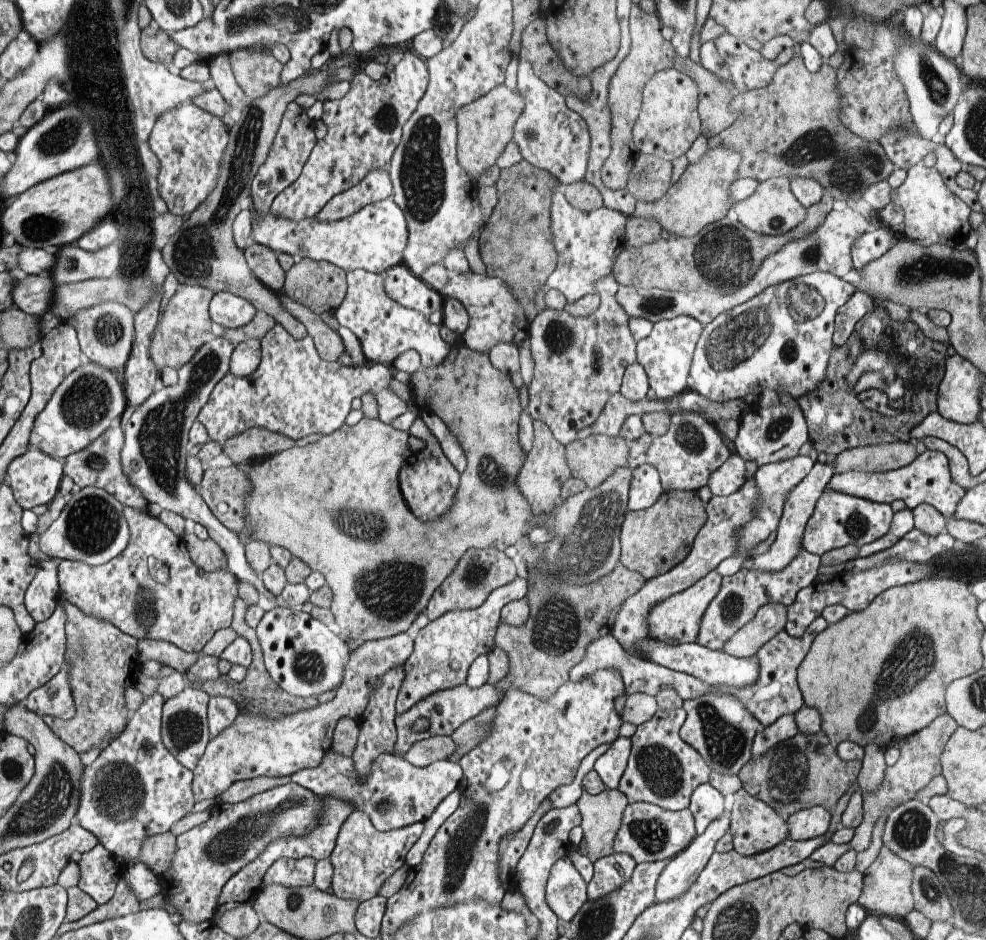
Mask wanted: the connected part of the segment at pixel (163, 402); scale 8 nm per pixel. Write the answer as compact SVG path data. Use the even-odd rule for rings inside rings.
M230 336L206 339L193 357L185 365L177 368L178 382L162 387L151 394L128 418L125 441L121 450L123 473L133 487L139 488L149 500L149 504L159 504L162 509L176 512L185 520L194 520L207 528L209 537L214 539L227 554L227 568L242 583L250 583L262 596L275 600L277 606L286 606L276 598L249 565L245 555L245 544L239 536L223 525L207 507L199 491L186 478L185 468L189 446L189 430L198 418L202 407L208 402L213 388L229 373L229 362L235 345Z

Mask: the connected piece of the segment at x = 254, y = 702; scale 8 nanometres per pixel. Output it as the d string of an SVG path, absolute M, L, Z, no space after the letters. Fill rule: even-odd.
M240 597L236 599L231 626L238 636L248 639L250 649L253 652L253 661L247 668L246 678L242 682L236 682L227 674L223 674L214 680L190 683L188 686L197 688L198 690L205 690L211 697L221 696L234 699L237 702L240 715L265 715L266 719L276 719L278 716L295 715L301 711L313 709L320 702L318 698L302 698L291 695L289 691L285 691L281 686L278 686L278 683L274 682L269 671L266 670L264 655L256 631L245 621L245 612L248 607L242 602Z

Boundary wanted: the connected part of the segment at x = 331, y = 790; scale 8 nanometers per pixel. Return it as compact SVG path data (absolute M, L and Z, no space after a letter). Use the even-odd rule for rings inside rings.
M328 751L320 766L302 769L291 774L292 782L306 787L316 795L334 797L364 811L379 831L401 829L417 822L424 822L437 810L437 806L459 788L463 770L458 762L436 761L425 767L414 766L403 756L394 753L378 755L370 766L370 773L361 779L351 757Z

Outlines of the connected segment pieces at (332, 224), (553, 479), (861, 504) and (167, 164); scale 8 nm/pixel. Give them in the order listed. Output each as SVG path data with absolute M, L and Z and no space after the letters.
M387 198L384 201L378 201L372 205L365 206L352 216L346 217L341 221L317 221L314 217L305 218L302 221L291 221L282 217L276 217L271 210L268 215L262 217L254 210L253 229L251 230L251 242L270 247L275 253L286 253L294 257L295 262L305 258L311 258L315 261L328 261L339 266L345 272L356 269L364 269L371 273L383 274L394 265L400 264L404 260L404 250L408 244L408 220L405 213L397 205L393 198Z
M533 421L534 442L532 450L526 454L525 462L517 474L517 487L526 500L534 515L551 515L563 500L560 497L562 484L572 478L570 467L566 463L566 447L546 426L545 422Z
M827 488L815 504L813 515L803 534L802 548L822 556L846 544L855 544L858 547L870 544L889 531L894 514L888 503L875 503Z
M192 102L162 114L147 141L160 162L156 182L159 197L172 214L182 217L193 213L213 192L220 177L221 158L229 144L224 122Z

